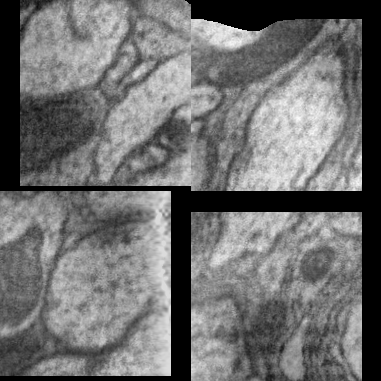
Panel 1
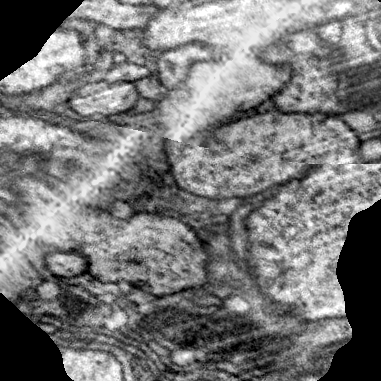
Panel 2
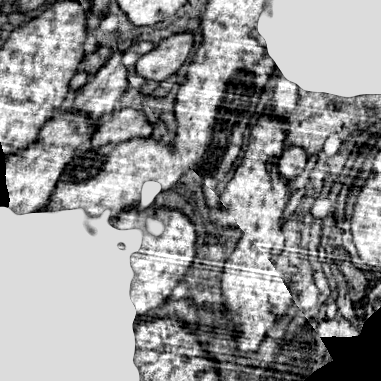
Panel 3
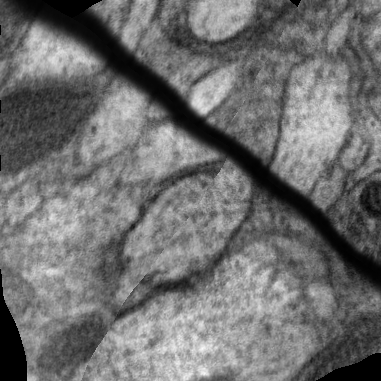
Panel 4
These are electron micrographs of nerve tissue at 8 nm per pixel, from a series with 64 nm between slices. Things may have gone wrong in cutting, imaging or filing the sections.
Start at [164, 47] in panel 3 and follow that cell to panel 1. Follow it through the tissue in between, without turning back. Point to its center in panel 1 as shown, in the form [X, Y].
[196, 102]

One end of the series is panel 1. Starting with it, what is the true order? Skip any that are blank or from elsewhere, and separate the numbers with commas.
1, 4, 2, 3

